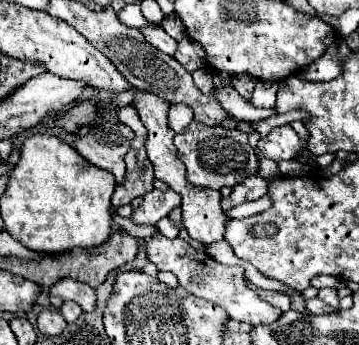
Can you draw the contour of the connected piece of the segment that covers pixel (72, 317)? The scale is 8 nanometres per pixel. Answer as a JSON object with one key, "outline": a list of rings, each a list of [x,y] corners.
{"outline":[[[65,301],[65,303],[63,303],[63,307],[61,307],[59,311],[61,311],[61,315],[65,317],[65,321],[67,321],[67,323],[77,321],[77,319],[81,317],[81,313],[83,313],[83,311],[81,311],[81,307],[79,307],[77,303],[73,303],[73,301]]]}

